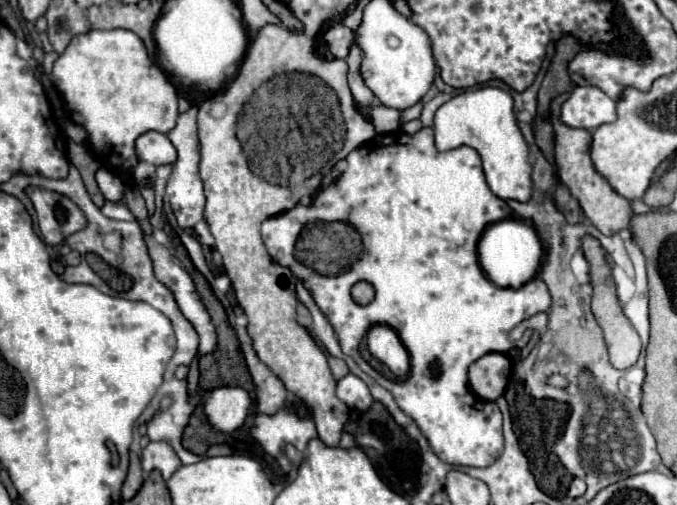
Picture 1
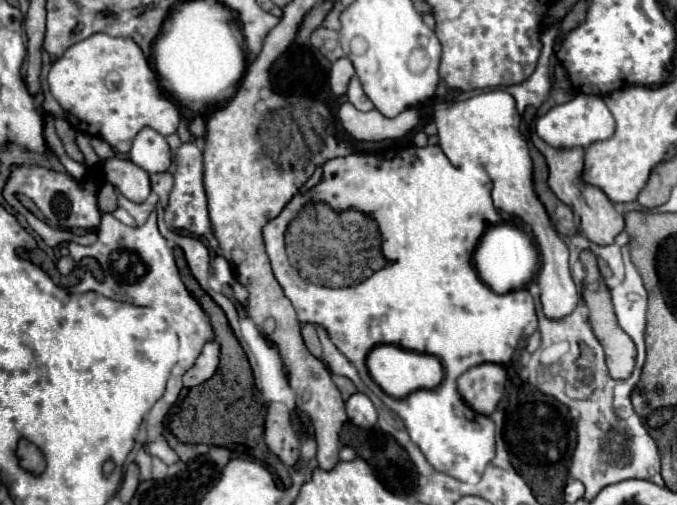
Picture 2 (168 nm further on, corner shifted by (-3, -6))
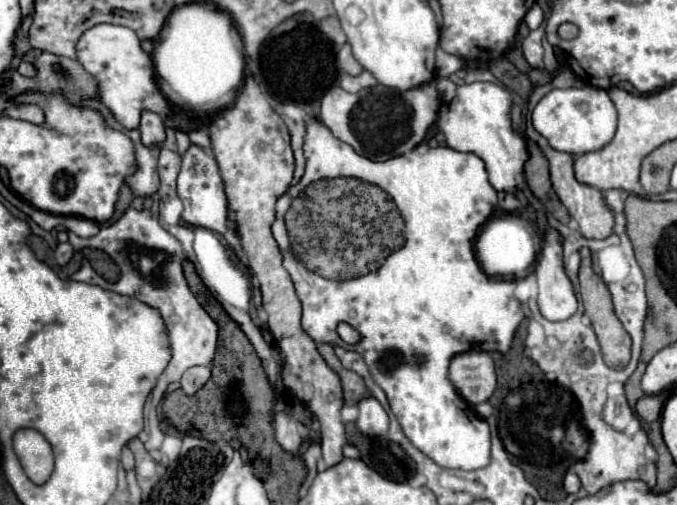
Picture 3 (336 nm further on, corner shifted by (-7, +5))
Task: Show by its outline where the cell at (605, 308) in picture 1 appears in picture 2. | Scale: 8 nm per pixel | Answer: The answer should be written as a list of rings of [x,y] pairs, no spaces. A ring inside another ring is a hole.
[[[586,249],[580,253],[580,261],[586,269],[586,277],[584,277],[584,287],[582,287],[582,295],[584,295],[584,301],[588,305],[588,321],[594,329],[594,335],[598,337],[598,341],[602,343],[604,347],[604,353],[606,353],[606,363],[608,363],[608,369],[610,369],[610,377],[612,379],[628,379],[634,371],[634,341],[622,331],[622,327],[618,327],[618,321],[614,319],[614,307],[610,303],[610,289],[608,285],[604,283],[602,275],[600,275],[600,269],[598,269],[598,263],[596,263],[596,255]]]

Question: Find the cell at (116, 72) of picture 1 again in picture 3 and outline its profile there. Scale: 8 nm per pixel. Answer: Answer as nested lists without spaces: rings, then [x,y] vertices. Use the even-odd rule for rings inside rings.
[[[96,24],[94,28],[82,34],[76,52],[80,64],[98,80],[102,102],[112,110],[112,114],[124,128],[138,128],[142,110],[150,110],[160,116],[172,114],[168,100],[162,96],[154,82],[152,60],[142,50],[138,36],[130,28],[114,24]]]

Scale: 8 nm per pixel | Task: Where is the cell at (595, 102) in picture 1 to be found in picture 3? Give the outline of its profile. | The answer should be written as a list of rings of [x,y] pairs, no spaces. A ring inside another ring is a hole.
[[[584,86],[584,88],[552,88],[534,108],[532,126],[538,134],[542,134],[548,144],[572,156],[580,156],[586,152],[596,152],[604,148],[616,132],[616,108],[606,90]]]

